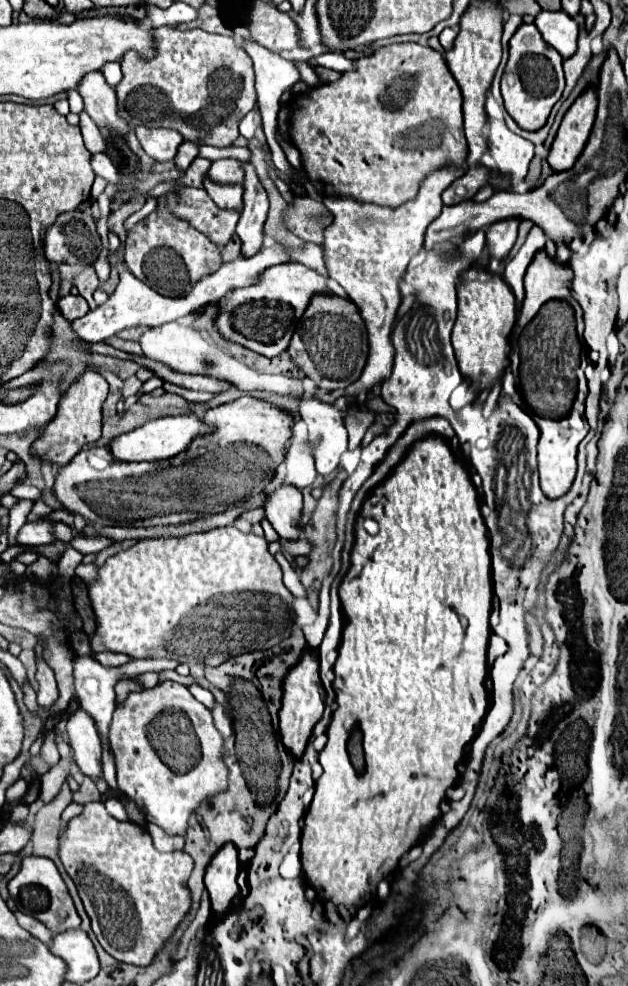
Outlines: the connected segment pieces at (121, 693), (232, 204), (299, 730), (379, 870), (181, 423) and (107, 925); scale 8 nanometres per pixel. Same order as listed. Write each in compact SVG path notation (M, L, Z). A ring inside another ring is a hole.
M122 678L118 684L116 684L116 700L118 702L122 702L130 692L134 692L134 690L142 690L132 678Z
M206 176L204 188L206 188L208 196L216 202L218 208L234 210L234 208L240 208L240 206L242 206L240 184L216 184L216 182L212 182L212 180Z
M306 648L296 664L296 668L288 670L288 676L284 678L282 684L282 708L278 712L280 718L280 738L282 744L290 750L292 756L300 758L306 742L312 734L314 724L320 720L322 712L324 712L324 686L320 682L320 674L318 674L318 658L314 656L312 648Z
M426 436L416 440L406 456L398 462L398 466L382 480L364 500L356 524L354 524L354 546L350 552L350 568L346 576L342 578L338 586L340 604L344 610L344 628L340 634L338 644L338 660L332 666L334 672L334 692L336 692L336 704L338 708L332 712L332 722L326 730L328 744L320 752L318 762L322 766L322 776L316 782L316 792L312 798L312 804L306 814L306 824L302 830L302 868L306 874L306 880L312 888L322 888L324 900L334 902L336 906L356 906L360 908L368 900L376 896L376 884L382 878L388 878L390 872L396 868L398 860L404 852L408 852L412 846L418 844L420 836L424 834L424 828L432 826L434 820L440 816L440 802L446 798L446 790L456 782L458 770L456 764L464 760L466 746L474 738L474 728L482 722L486 708L488 708L488 694L484 688L486 680L486 652L488 652L488 640L490 640L490 608L492 608L492 580L490 580L490 556L488 556L488 530L484 524L484 518L480 514L480 500L476 486L472 482L468 466L456 458L454 450L450 448L450 442L444 436ZM362 518L376 518L380 532L376 536L370 536L368 532L362 532ZM358 726L362 730L362 744L364 744L364 758L366 766L360 774L354 770L346 742L352 732L352 728Z
M182 414L182 416L166 416L166 418L156 418L146 422L144 426L120 434L108 444L108 450L112 456L120 462L142 462L142 460L166 460L172 458L188 448L188 444L194 440L196 434L202 434L206 428L202 424L202 418L196 414Z
M104 802L84 804L82 814L74 816L60 830L58 856L68 876L74 880L78 888L86 914L92 920L92 930L102 948L120 962L148 966L190 908L192 900L188 890L188 878L194 868L192 856L188 856L184 850L174 850L170 854L156 850L146 828L128 820L116 820L108 814Z

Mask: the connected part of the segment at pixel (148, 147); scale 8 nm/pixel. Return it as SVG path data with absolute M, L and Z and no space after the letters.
M138 126L136 136L144 148L144 152L154 158L156 162L168 162L176 156L178 146L184 142L184 138L176 130L168 128L146 128Z

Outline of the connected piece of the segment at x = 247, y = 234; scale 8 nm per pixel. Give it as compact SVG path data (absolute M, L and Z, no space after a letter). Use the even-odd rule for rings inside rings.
M244 162L244 210L236 226L236 234L242 240L242 254L254 256L262 248L262 226L268 216L268 196L252 164Z

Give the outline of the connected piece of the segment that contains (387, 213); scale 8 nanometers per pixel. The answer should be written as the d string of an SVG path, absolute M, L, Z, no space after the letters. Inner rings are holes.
M452 166L432 172L420 184L420 192L414 200L408 200L400 208L382 208L374 204L360 204L352 198L336 198L326 195L323 203L334 214L334 222L324 230L324 264L330 274L348 294L348 298L360 308L362 318L366 320L370 356L366 368L356 384L346 392L350 402L356 402L362 390L372 390L376 384L388 378L392 370L392 322L400 304L398 280L406 272L414 254L418 254L424 242L424 230L440 214L442 198L440 194L464 174L464 166Z

